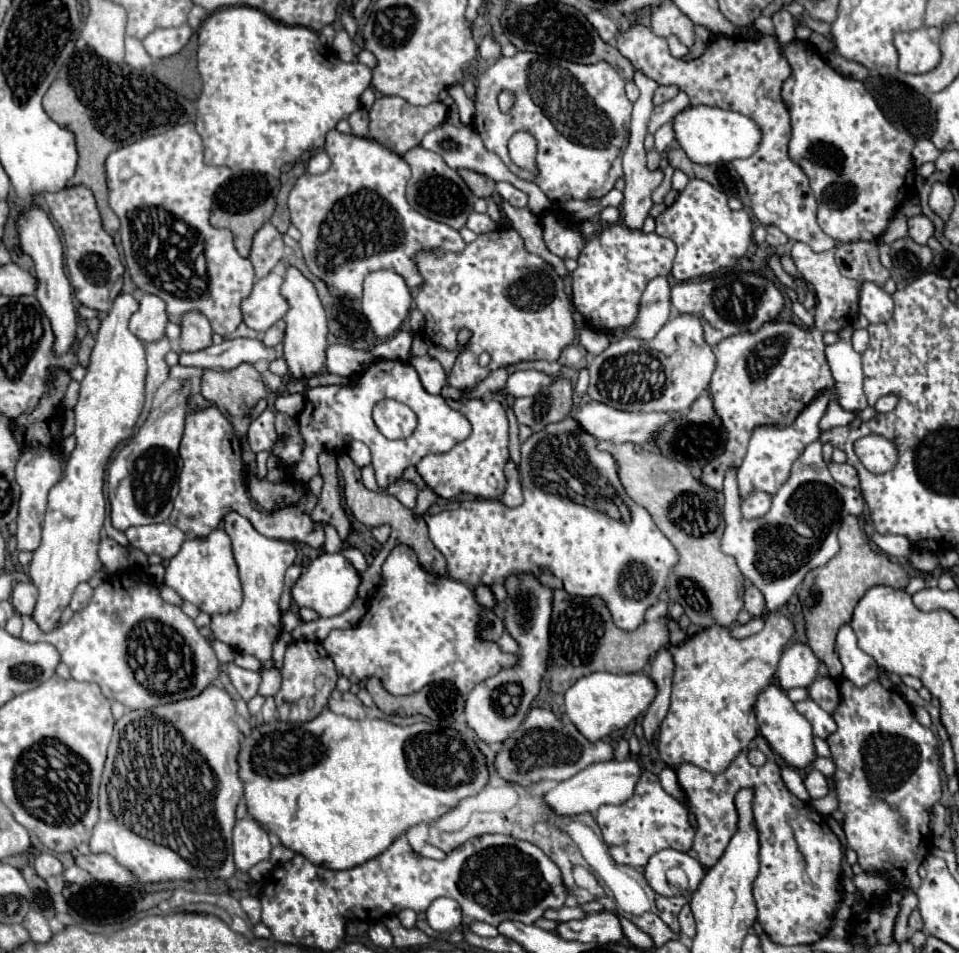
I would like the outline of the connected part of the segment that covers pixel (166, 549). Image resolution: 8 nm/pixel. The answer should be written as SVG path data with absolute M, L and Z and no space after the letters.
M155 523L155 525L141 525L141 527L131 527L125 531L131 547L143 551L145 555L159 555L161 559L171 559L175 553L179 553L185 533L177 529L171 523Z

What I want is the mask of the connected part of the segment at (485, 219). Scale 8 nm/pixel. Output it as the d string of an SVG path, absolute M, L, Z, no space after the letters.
M471 213L471 217L467 217L467 227L475 233L489 233L497 229L497 223L489 219L489 215L479 215L479 213Z

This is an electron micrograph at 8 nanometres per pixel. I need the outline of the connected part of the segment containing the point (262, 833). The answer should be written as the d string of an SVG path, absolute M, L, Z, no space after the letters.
M253 817L239 819L233 829L233 855L241 871L249 871L263 859L269 859L271 843L267 831Z

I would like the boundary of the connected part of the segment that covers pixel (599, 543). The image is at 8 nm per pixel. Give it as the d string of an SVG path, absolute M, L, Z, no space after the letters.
M571 411L563 421L547 425L547 429L533 433L521 445L523 505L508 508L501 501L475 499L463 501L455 511L443 511L433 517L425 515L433 545L447 559L449 577L479 587L501 583L511 573L531 571L539 575L539 569L547 567L563 581L569 595L601 597L619 629L637 629L643 623L645 611L665 589L667 575L677 565L679 555L673 543L653 523L647 509L625 493L615 457L607 451L599 451L597 443L595 437L581 429Z

